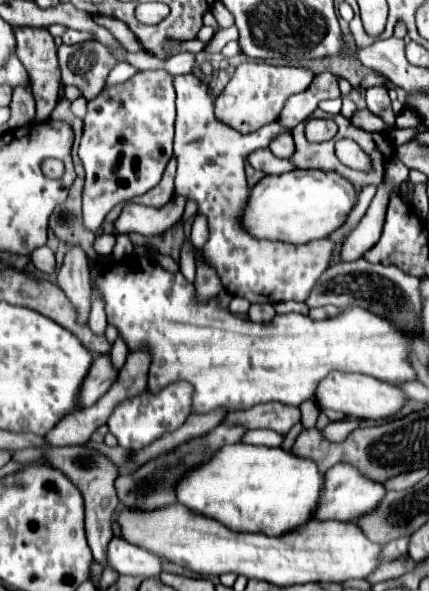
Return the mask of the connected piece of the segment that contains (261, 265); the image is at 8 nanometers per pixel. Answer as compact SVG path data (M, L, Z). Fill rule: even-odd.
M175 76L175 90L175 192L179 196L185 196L187 200L197 202L197 214L207 216L209 220L209 240L203 248L199 248L203 262L217 272L223 288L231 296L247 298L251 304L279 304L285 300L305 302L305 298L317 284L317 278L321 278L321 274L329 268L337 244L329 238L313 240L299 246L261 240L251 236L243 226L243 214L251 194L251 188L245 178L245 160L253 150L269 148L271 138L277 138L277 134L291 132L291 128L273 122L257 132L243 136L215 118L213 96L197 76Z

